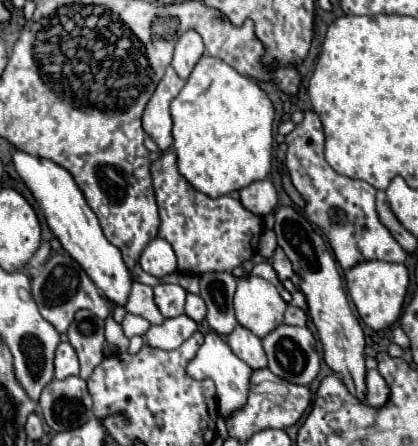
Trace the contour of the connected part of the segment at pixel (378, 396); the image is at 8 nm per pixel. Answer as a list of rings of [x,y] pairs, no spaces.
[[[366,370],[366,402],[374,408],[380,408],[388,400],[388,384],[386,380],[378,374],[378,370]]]

